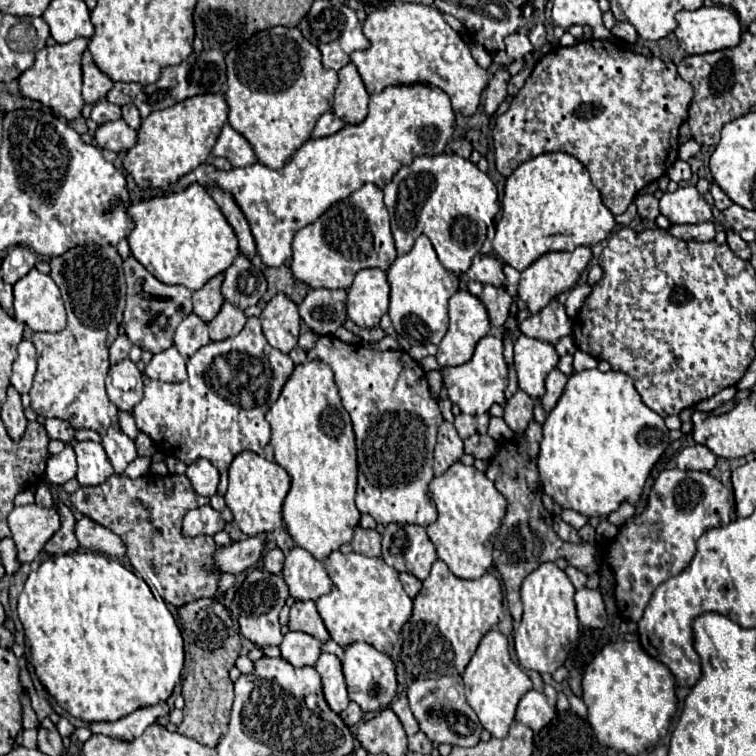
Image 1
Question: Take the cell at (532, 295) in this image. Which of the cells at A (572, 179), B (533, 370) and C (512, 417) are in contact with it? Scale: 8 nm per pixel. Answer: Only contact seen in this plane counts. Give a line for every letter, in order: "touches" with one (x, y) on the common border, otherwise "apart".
A: touches (554, 251)
B: apart
C: apart

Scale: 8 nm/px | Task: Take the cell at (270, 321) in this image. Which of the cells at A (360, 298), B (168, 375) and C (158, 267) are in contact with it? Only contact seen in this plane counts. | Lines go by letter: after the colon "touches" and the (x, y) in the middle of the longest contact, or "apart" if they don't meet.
A: apart
B: apart
C: apart

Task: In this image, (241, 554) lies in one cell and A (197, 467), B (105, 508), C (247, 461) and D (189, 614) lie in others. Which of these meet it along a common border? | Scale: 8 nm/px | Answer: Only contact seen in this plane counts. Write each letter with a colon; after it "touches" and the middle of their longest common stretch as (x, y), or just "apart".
A: apart
B: touches (217, 562)
C: touches (255, 535)
D: apart

